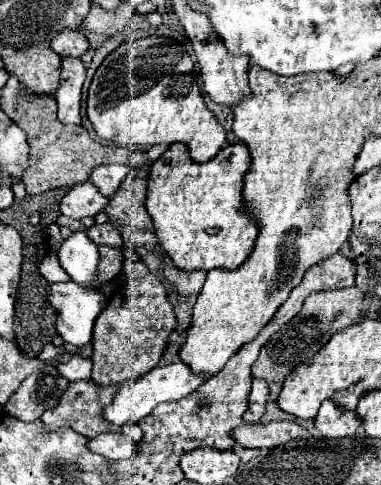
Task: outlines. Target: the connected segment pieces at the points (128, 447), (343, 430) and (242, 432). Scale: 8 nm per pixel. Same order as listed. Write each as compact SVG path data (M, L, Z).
M120 430L116 432L104 432L92 440L88 440L88 448L96 454L102 454L110 460L124 460L134 458L140 448L136 442L132 442L128 436L124 436Z
M324 402L314 420L314 426L324 438L346 438L356 434L360 420L356 420L354 412L344 412L338 410L334 402Z
M268 422L268 424L240 424L234 434L236 442L250 448L282 448L290 440L308 440L316 438L306 428L298 426L296 422Z

